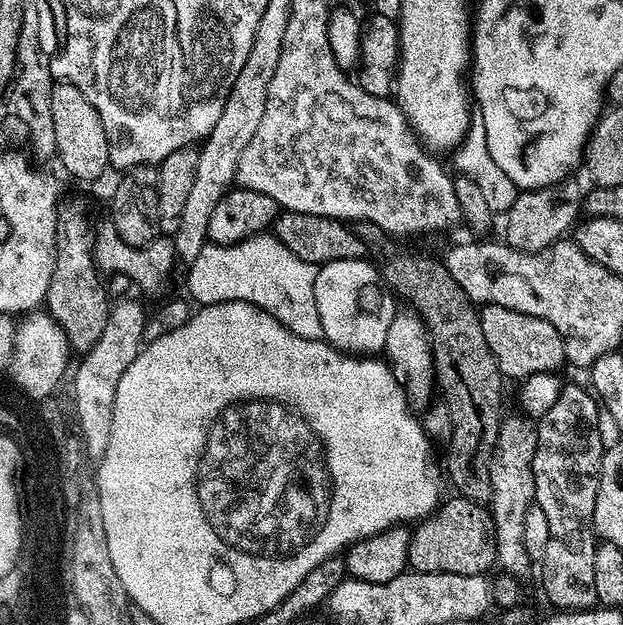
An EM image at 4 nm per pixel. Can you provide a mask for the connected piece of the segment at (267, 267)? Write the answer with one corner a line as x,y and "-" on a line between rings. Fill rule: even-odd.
271,232
257,233
233,245
204,245
202,251
198,251
198,259
194,259
187,269
187,296
193,302
196,300
197,306
245,301
274,315
282,327
294,331
294,335
302,335
302,339
318,341
324,336
318,303
314,303
317,266
306,259
298,259
298,255

